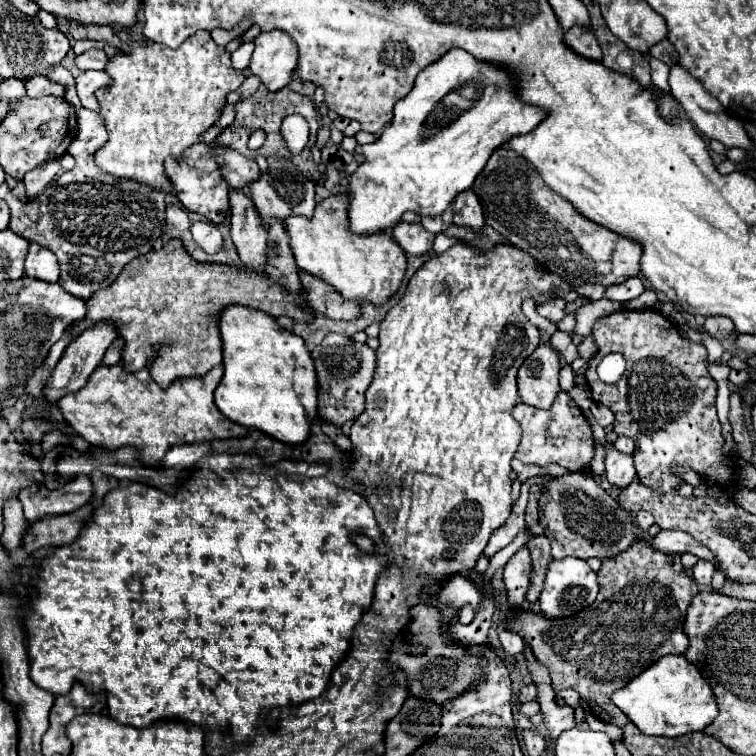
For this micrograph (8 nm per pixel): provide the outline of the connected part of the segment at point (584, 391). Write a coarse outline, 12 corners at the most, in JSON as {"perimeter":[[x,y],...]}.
{"perimeter":[[574,384],[568,392],[582,412],[590,410],[592,398],[586,384]]}

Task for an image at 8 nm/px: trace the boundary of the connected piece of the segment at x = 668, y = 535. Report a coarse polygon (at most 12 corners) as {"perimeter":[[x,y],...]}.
{"perimeter":[[660,530],[644,538],[648,546],[666,554],[690,552],[712,560],[712,552],[690,534]]}

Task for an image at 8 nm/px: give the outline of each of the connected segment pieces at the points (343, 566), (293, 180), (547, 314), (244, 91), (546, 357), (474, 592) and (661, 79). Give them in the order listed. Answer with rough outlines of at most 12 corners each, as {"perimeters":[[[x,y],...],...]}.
{"perimeters":[[[202,458],[40,560],[30,678],[270,730],[388,564],[362,494]],[[286,158],[250,184],[264,228],[288,216],[312,218],[314,182]],[[566,300],[538,306],[536,312],[558,324],[566,316]],[[248,76],[240,86],[240,96],[254,94],[260,86],[258,76]],[[540,344],[518,370],[522,402],[550,408],[560,392],[558,352]],[[448,576],[440,600],[456,614],[482,606],[480,590],[466,576]],[[650,58],[652,82],[662,92],[670,94],[666,62]]]}

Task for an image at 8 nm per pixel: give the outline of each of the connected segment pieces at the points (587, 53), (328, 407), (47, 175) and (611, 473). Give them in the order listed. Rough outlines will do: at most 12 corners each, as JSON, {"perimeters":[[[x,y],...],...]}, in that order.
{"perimeters":[[[570,28],[564,34],[574,52],[600,60],[600,46],[590,28]],[[342,334],[312,350],[318,416],[334,426],[364,410],[376,354]],[[58,160],[28,172],[24,178],[28,198],[55,179]],[[606,454],[606,478],[626,488],[636,478],[632,456]]]}

